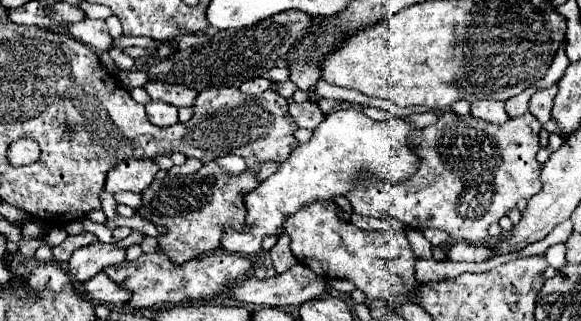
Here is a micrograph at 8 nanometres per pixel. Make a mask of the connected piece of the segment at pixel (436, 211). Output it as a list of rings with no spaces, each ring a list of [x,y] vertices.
[[[445,112],[433,126],[409,136],[417,156],[423,158],[413,178],[401,184],[365,182],[347,194],[353,212],[373,218],[397,218],[407,228],[437,228],[455,240],[487,240],[487,228],[499,222],[519,200],[535,196],[541,184],[541,164],[535,160],[541,122],[533,114],[509,118],[505,126],[493,126],[473,116]]]

